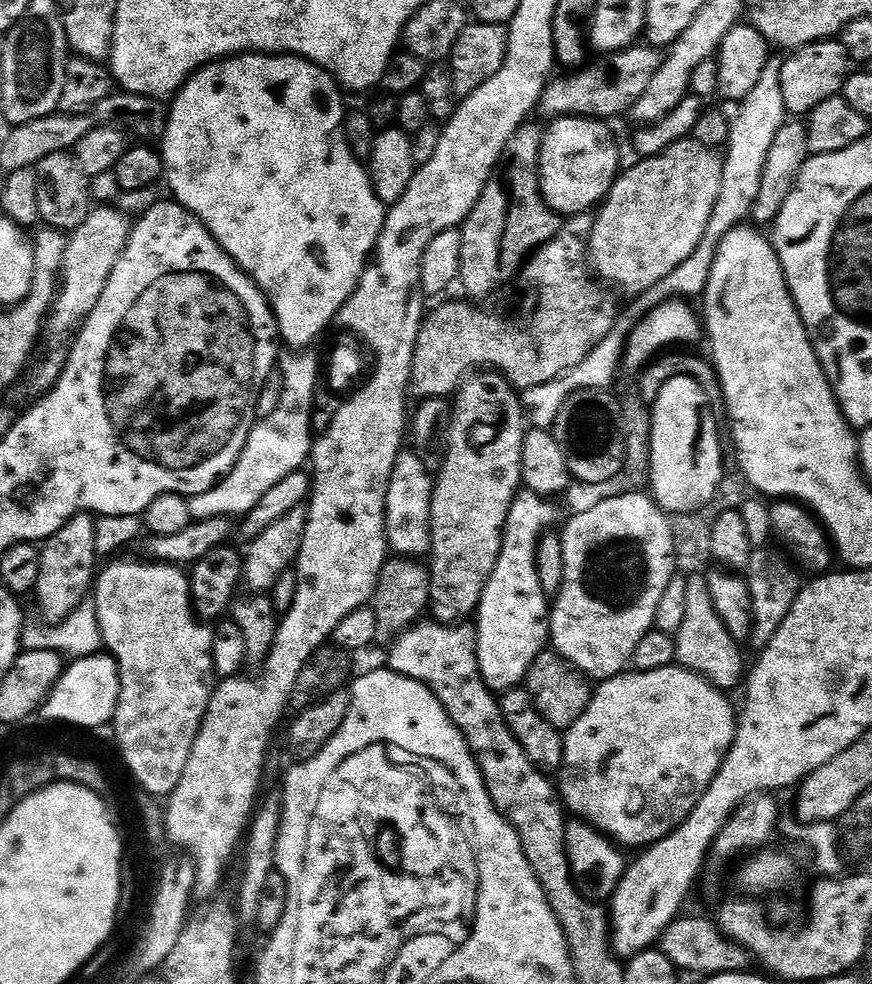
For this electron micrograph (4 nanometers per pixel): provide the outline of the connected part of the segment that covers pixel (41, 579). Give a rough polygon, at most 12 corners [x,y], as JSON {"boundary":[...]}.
{"boundary":[[71,516],[39,545],[45,625],[85,601],[98,575],[96,523]]}

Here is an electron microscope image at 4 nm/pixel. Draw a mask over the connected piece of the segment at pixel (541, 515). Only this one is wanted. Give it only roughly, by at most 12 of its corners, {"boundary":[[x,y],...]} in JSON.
{"boundary":[[521,491],[474,613],[493,693],[525,683],[546,644],[536,544],[551,499]]}

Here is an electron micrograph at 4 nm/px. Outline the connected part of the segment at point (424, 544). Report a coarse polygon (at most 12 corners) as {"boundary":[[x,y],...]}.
{"boundary":[[415,451],[388,478],[384,532],[397,557],[429,551],[433,483]]}

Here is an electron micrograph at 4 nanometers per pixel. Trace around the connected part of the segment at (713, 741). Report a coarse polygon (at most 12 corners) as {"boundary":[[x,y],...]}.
{"boundary":[[628,670],[563,733],[558,796],[643,850],[691,814],[738,716]]}

